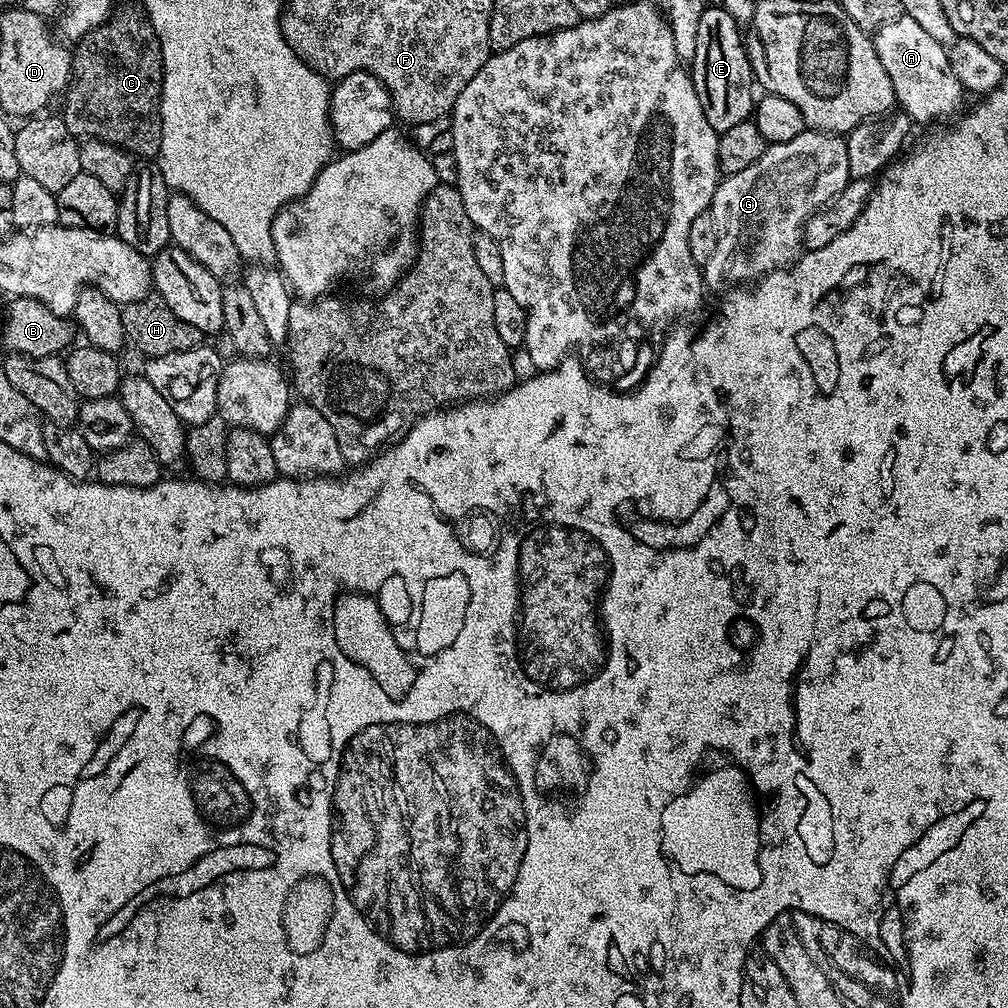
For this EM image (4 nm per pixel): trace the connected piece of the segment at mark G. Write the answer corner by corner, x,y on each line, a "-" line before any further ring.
806,130
798,134
798,138
790,138
790,142
765,147
762,158
758,158
754,166
746,166
742,174
723,177
717,183
710,205
714,226
718,230
718,246
714,246
710,262
703,265
705,285
709,289
744,286
778,268
789,267
801,251
804,223
848,185
848,170
847,142
843,135

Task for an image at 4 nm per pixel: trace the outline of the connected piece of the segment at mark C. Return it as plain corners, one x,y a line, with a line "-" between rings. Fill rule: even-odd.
113,8
107,20
75,41
72,78
66,89
68,101
62,119
72,136
103,138
131,152
133,157
156,158
162,146
160,91
164,63
152,24
136,8

